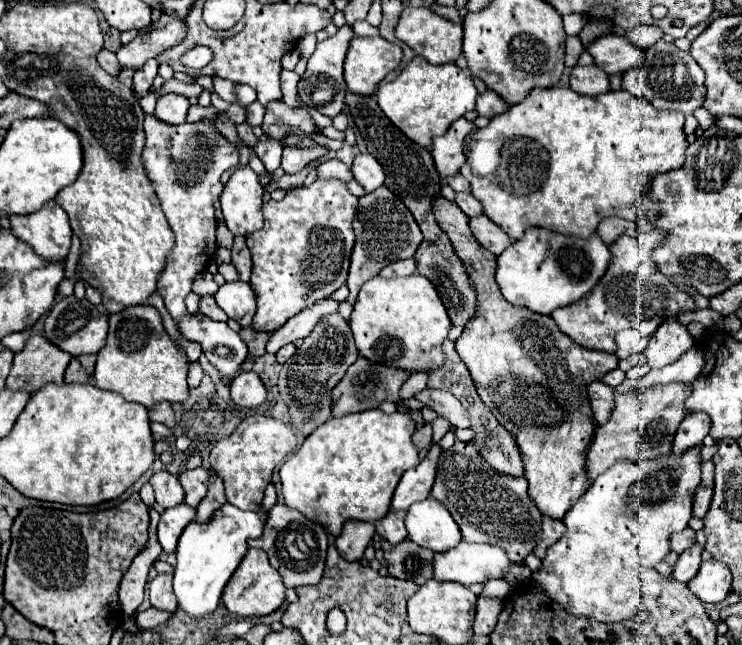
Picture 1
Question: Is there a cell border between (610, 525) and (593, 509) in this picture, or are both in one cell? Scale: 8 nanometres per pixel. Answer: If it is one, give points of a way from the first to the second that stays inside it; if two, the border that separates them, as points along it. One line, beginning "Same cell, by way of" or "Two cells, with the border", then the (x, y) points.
Same cell, by way of (601, 519)

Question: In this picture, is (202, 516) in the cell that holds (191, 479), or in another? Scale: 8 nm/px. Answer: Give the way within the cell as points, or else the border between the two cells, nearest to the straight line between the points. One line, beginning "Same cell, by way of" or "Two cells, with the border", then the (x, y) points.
Two cells, with the border (196, 509), (208, 493), (210, 481), (208, 469)

